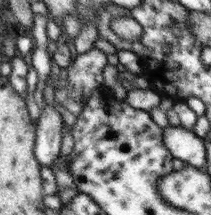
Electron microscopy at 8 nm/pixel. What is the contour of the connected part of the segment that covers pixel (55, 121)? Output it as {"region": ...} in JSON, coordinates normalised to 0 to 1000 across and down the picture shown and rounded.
{"region":[[[227,484],[175,572],[180,740],[199,740],[199,767],[237,777],[284,721],[284,656],[308,577],[275,516]]]}

